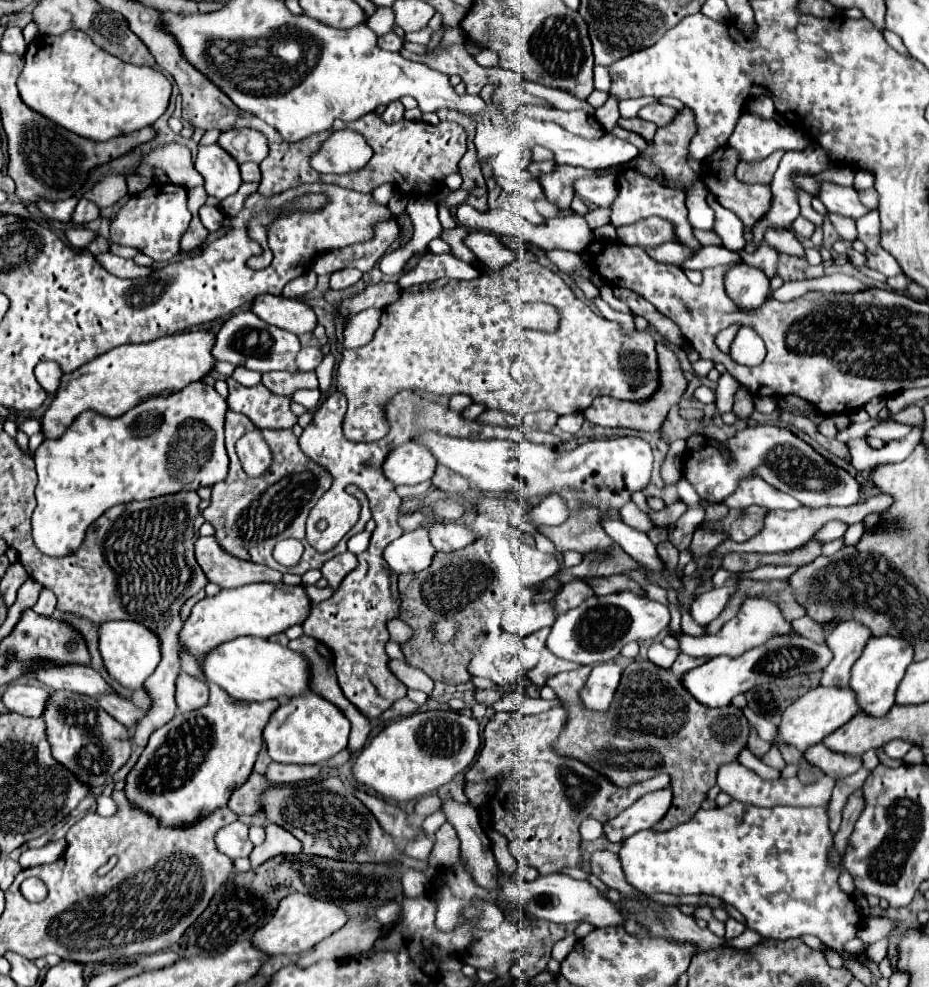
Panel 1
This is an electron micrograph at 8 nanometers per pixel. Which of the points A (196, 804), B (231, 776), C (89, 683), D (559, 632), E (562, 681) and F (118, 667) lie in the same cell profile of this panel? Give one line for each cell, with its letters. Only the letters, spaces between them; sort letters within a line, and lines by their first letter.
A B
C
D
E
F

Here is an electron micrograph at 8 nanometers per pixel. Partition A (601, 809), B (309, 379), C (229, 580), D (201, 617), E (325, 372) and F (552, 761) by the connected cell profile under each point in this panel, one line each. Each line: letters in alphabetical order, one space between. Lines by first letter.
A F
B
C
D
E

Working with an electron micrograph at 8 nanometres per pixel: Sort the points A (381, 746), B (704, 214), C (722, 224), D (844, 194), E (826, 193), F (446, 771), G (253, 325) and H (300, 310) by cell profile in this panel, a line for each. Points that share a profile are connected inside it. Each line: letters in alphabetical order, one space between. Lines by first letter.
A F
B
C
D E
G
H

